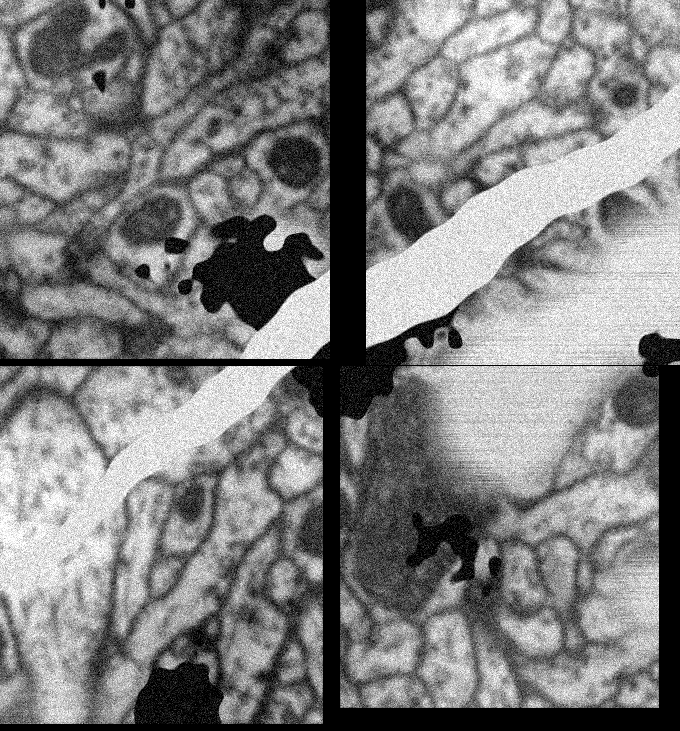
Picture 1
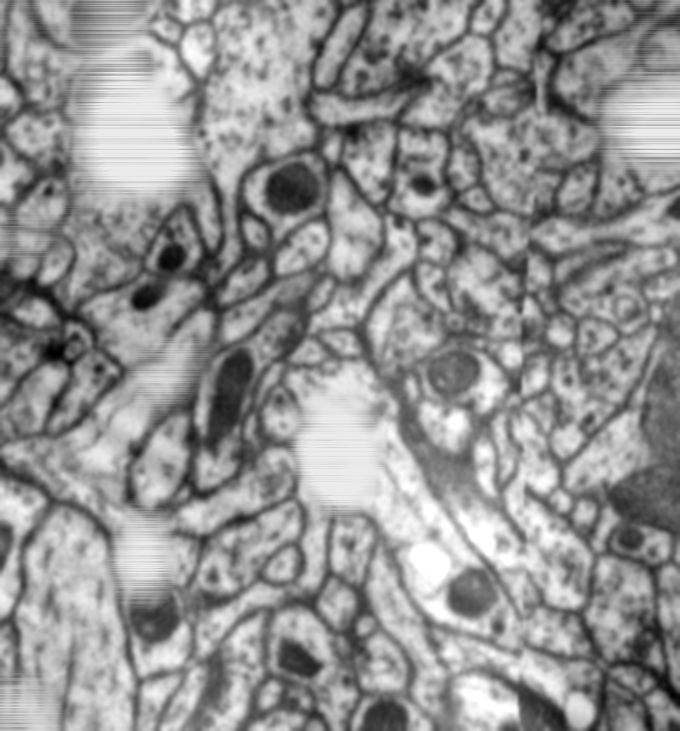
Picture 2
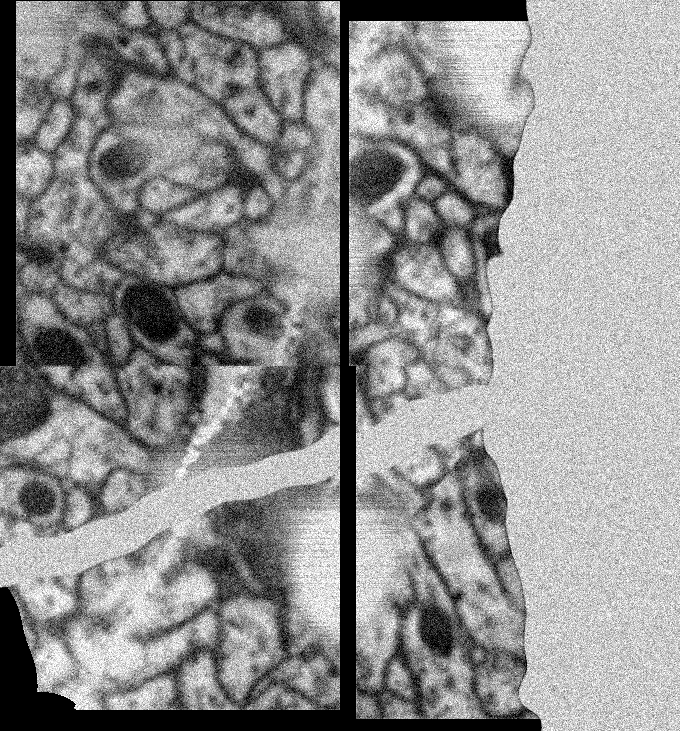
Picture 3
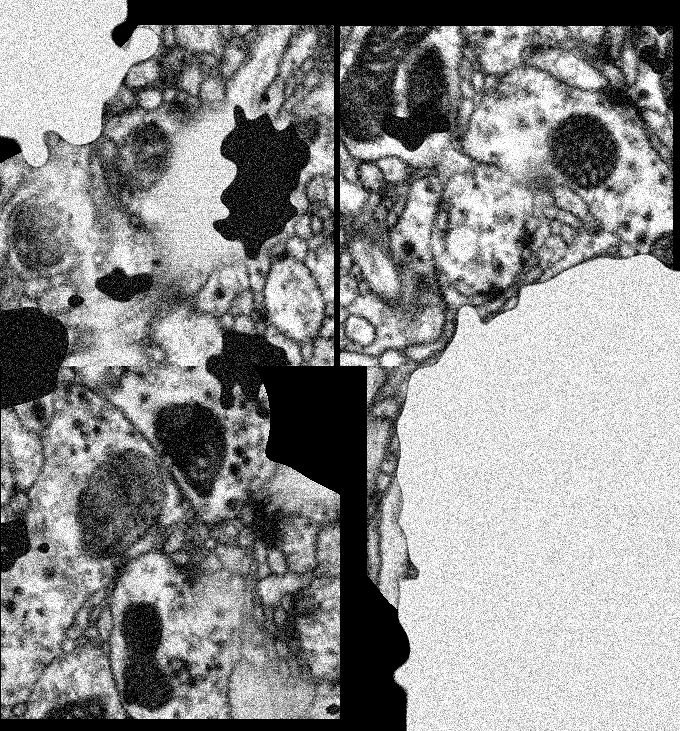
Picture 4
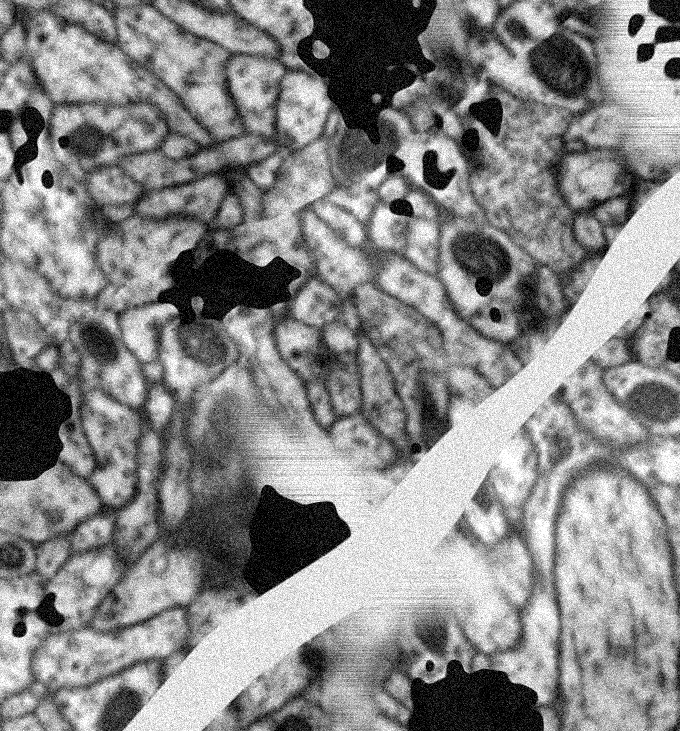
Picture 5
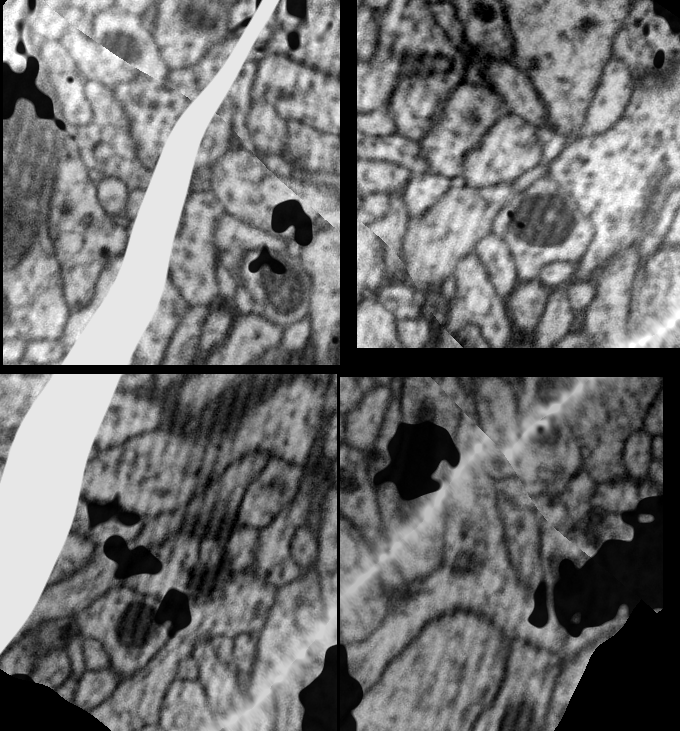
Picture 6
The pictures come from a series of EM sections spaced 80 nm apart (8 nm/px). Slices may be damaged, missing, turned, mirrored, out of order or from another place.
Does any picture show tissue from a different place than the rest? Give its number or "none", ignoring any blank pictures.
4

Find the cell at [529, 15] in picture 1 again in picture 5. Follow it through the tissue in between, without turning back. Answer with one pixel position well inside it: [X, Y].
[235, 35]

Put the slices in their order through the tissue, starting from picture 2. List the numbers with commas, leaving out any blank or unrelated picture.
2, 6, 5, 3, 1

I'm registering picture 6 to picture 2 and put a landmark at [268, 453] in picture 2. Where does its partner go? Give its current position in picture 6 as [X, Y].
[366, 461]

